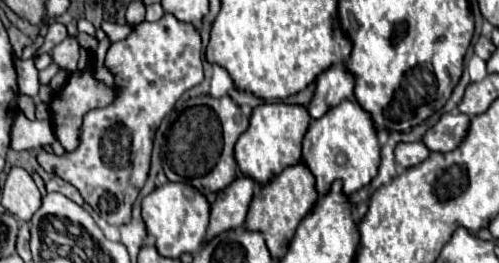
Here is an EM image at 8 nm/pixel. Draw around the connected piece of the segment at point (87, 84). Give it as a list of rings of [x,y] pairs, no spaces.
[[[88,65],[88,71],[86,71],[84,75],[80,75],[80,77],[78,77],[78,73],[72,73],[72,75],[70,75],[70,79],[68,79],[66,85],[62,87],[62,91],[56,93],[56,97],[54,97],[52,103],[50,103],[50,113],[52,113],[54,131],[56,131],[56,137],[60,139],[62,147],[64,147],[66,151],[76,149],[76,145],[78,145],[78,129],[80,129],[80,123],[82,123],[82,117],[84,117],[90,109],[110,105],[112,99],[114,99],[114,89],[100,85],[100,83],[92,77],[90,65]]]

